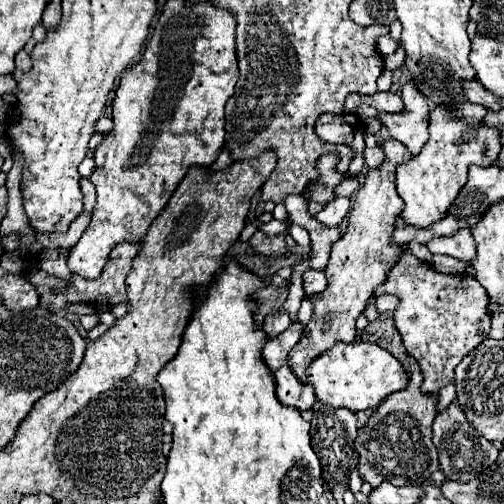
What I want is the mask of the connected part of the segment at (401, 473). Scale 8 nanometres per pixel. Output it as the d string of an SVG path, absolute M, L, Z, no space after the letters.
M409 356L409 386L401 392L395 392L383 400L367 424L359 430L355 446L359 452L359 476L377 488L383 480L389 480L395 486L403 484L427 484L431 474L439 468L437 448L431 442L431 424L437 416L435 404L437 396L423 394L421 382L423 374L419 364Z

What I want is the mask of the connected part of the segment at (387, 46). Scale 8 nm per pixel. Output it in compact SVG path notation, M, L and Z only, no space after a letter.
M387 34L387 36L381 36L377 44L379 44L379 52L381 52L383 56L389 56L389 54L393 54L393 52L399 48L399 42L393 40L389 34Z

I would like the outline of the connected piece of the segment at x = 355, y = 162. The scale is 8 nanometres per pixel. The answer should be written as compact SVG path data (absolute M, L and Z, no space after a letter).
M321 114L315 122L315 132L319 140L329 142L329 144L345 144L345 146L355 146L359 152L353 156L349 164L349 172L361 172L363 168L363 134L365 126L355 114Z

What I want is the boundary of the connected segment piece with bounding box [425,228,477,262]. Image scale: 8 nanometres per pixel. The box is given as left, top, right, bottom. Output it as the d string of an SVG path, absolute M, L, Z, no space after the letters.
M461 228L457 230L453 236L445 236L445 238L431 238L425 244L433 254L447 254L465 262L471 262L475 256L475 244L471 238L471 230L469 228Z

